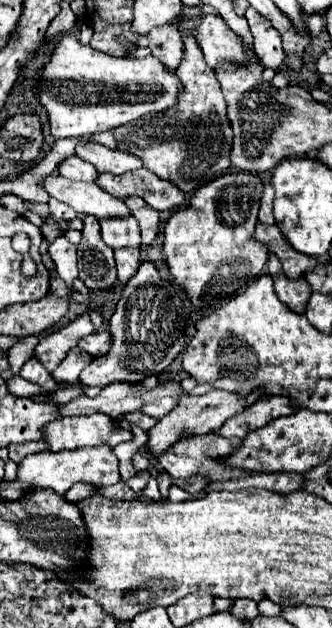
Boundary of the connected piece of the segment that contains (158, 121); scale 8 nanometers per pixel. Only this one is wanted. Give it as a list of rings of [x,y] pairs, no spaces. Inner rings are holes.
[[[180,28],[182,40],[184,40],[184,56],[180,66],[176,68],[176,76],[180,78],[184,86],[184,94],[178,98],[178,104],[170,110],[142,116],[140,120],[134,120],[132,124],[124,124],[120,128],[114,128],[114,136],[118,140],[118,148],[122,152],[130,152],[138,158],[142,158],[144,168],[152,170],[156,176],[164,180],[172,180],[182,192],[194,192],[200,188],[200,184],[206,184],[208,180],[228,172],[230,168],[230,150],[232,150],[232,126],[226,116],[226,102],[220,92],[220,84],[216,80],[216,72],[208,68],[204,54],[200,46],[196,44],[196,32],[184,32]]]

